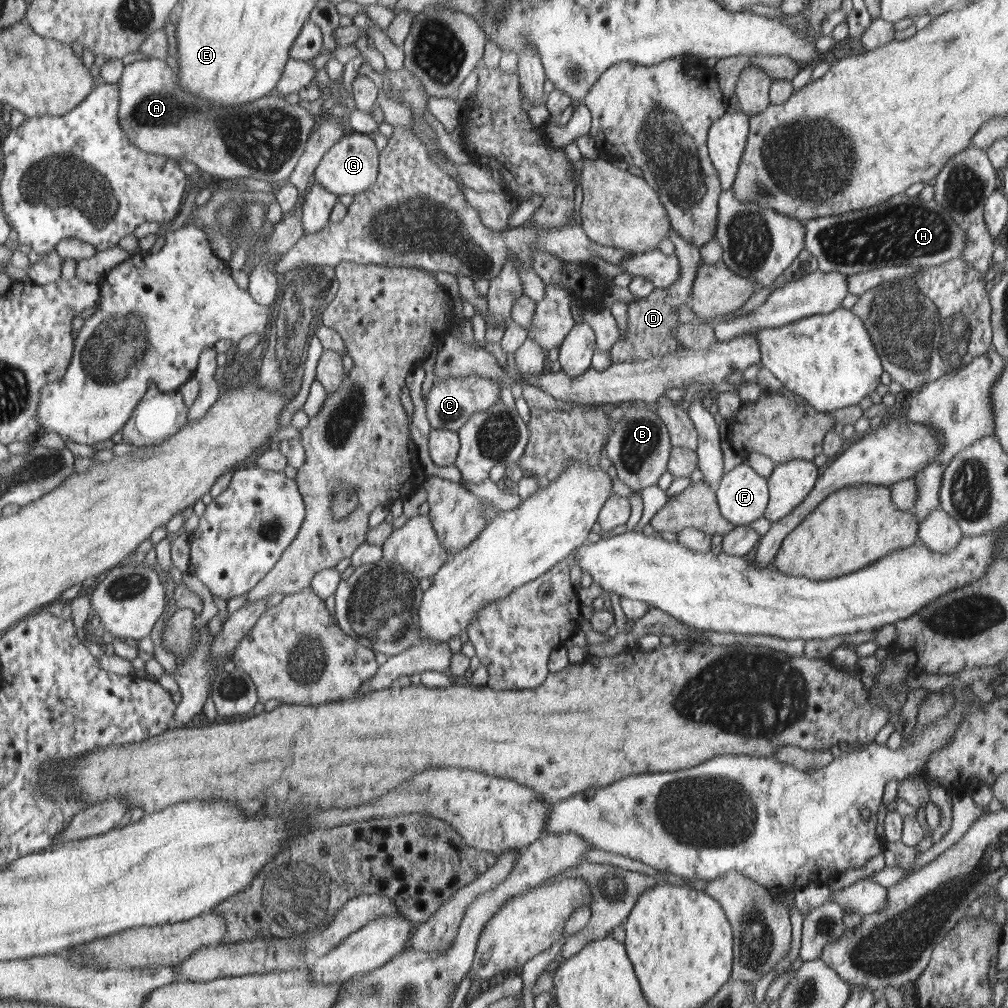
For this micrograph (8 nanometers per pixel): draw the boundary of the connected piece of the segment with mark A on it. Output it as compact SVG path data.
M152 56L124 65L117 84L120 86L120 128L136 148L194 162L199 170L220 179L253 177L277 186L287 182L316 126L309 111L288 103L277 93L228 108L204 102L184 92L178 86L176 72L164 59Z

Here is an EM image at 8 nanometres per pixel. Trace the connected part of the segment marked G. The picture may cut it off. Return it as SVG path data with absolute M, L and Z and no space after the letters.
M350 131L323 156L319 166L315 168L314 180L336 196L355 195L374 189L378 169L378 150L374 146L374 140L368 138L366 133Z

